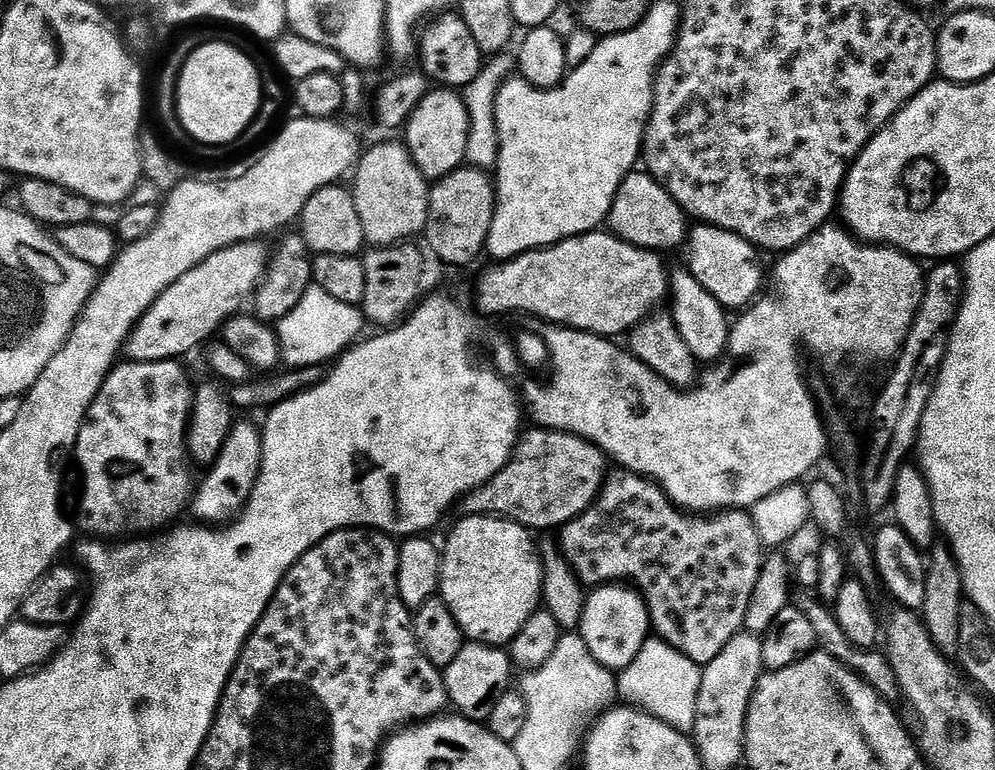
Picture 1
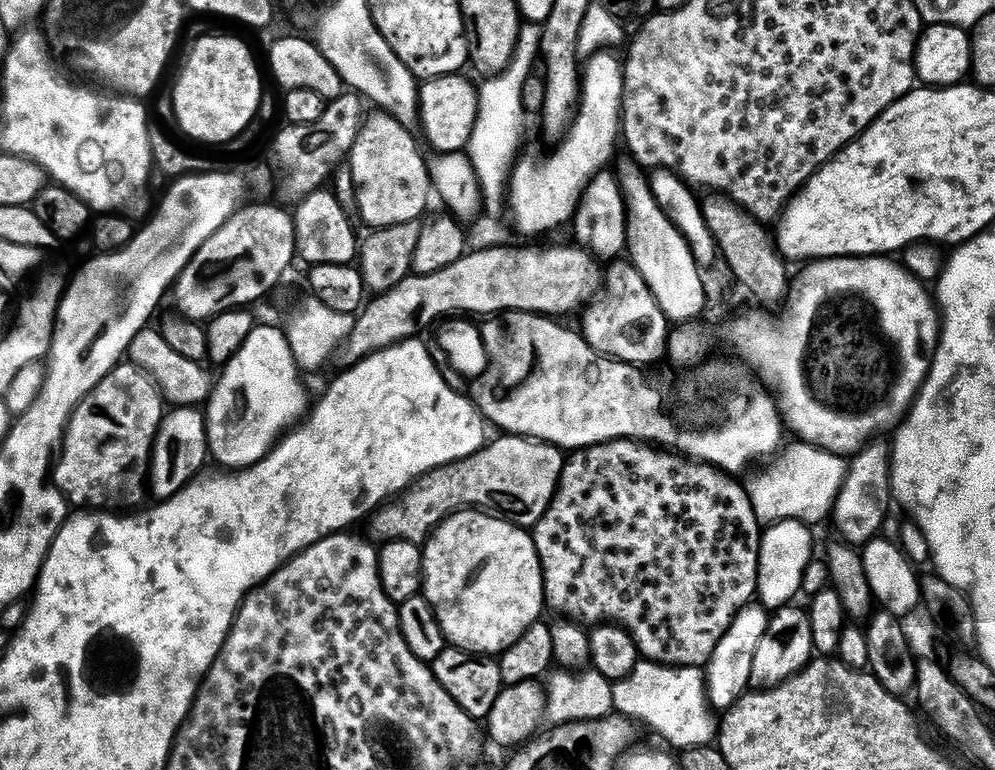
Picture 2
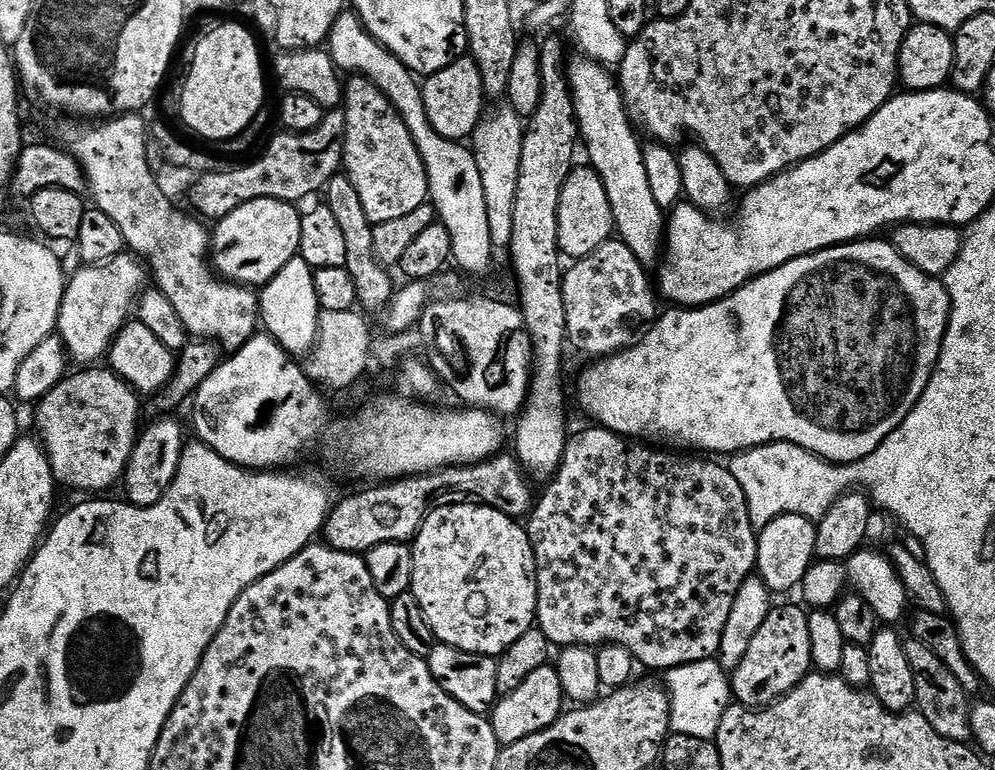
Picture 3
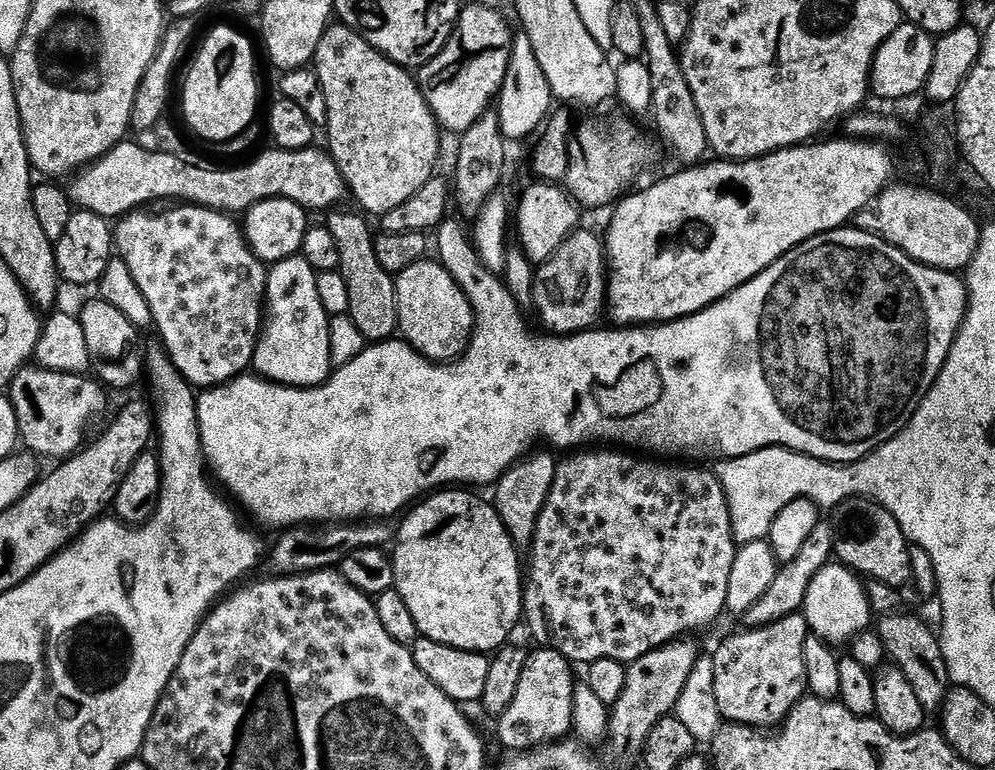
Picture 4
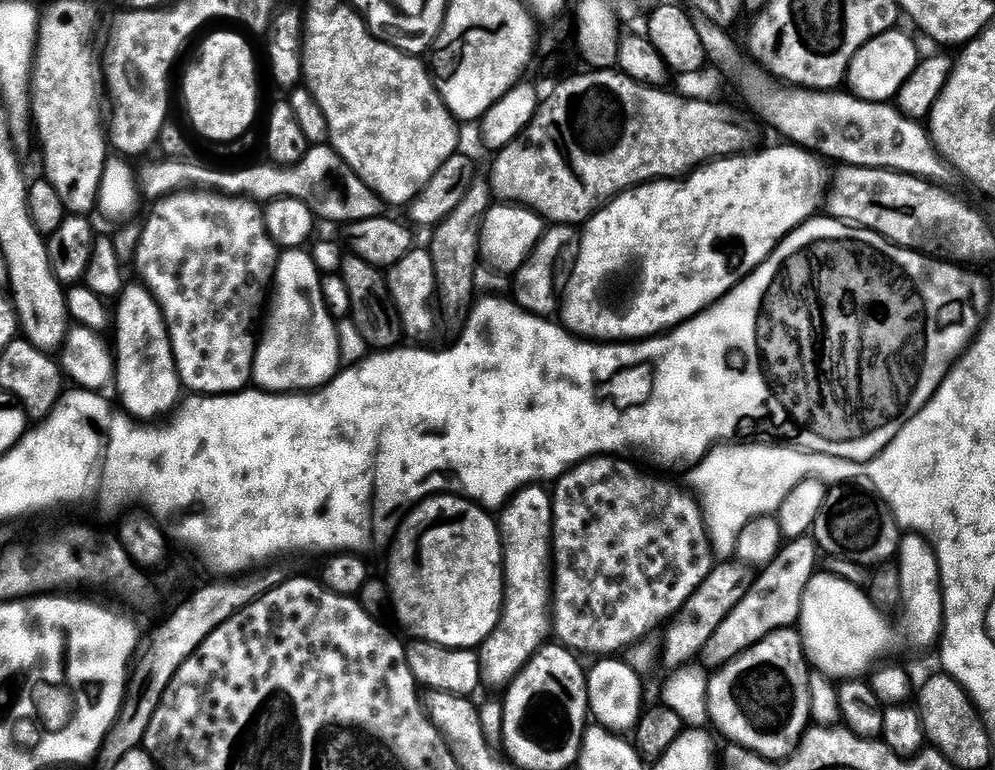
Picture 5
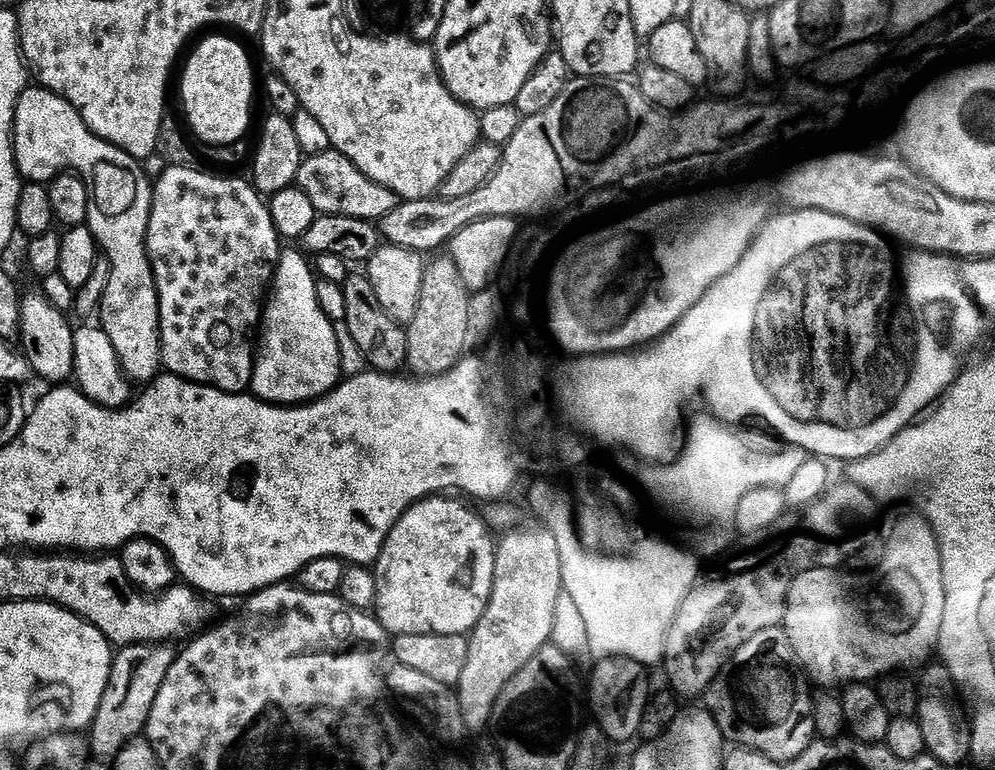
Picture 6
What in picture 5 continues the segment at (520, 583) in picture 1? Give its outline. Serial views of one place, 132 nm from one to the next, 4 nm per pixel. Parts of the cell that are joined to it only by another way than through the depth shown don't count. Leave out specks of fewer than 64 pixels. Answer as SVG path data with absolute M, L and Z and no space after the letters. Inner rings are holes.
M441 494L430 496L420 501L401 519L398 531L391 545L392 557L388 560L387 587L390 589L390 608L396 611L400 624L408 632L413 632L414 637L421 638L429 644L440 645L451 649L479 649L500 620L500 609L504 600L504 547L500 541L500 529L491 511L485 510L479 504L455 494Z

